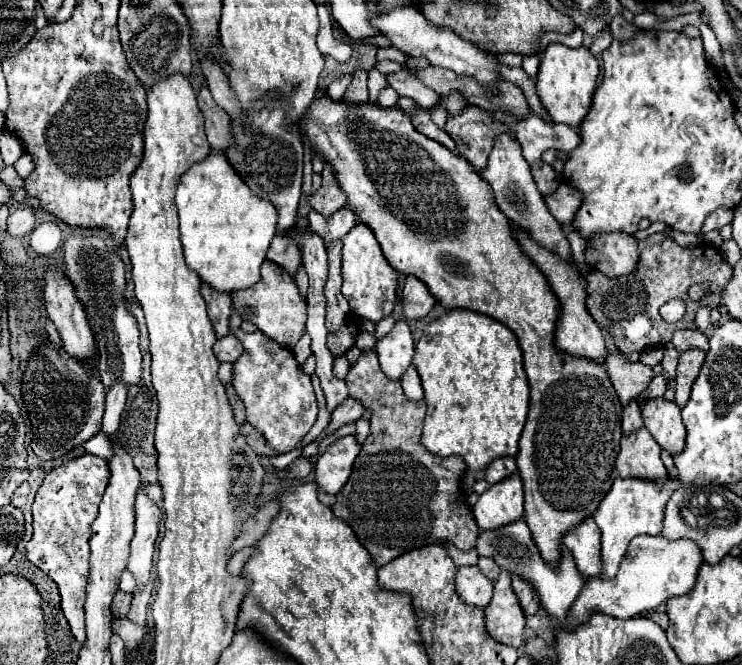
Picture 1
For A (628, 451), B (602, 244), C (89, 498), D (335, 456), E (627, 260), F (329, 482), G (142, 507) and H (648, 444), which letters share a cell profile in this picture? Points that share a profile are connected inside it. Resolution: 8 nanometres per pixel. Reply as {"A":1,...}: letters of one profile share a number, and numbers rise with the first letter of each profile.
{"A":1,"B":2,"C":3,"D":4,"E":2,"F":4,"G":5,"H":1}

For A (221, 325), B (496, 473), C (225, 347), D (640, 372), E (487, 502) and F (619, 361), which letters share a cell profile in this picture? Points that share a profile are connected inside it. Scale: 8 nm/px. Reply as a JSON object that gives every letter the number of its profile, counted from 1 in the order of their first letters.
{"A":1,"B":2,"C":3,"D":4,"E":5,"F":4}

